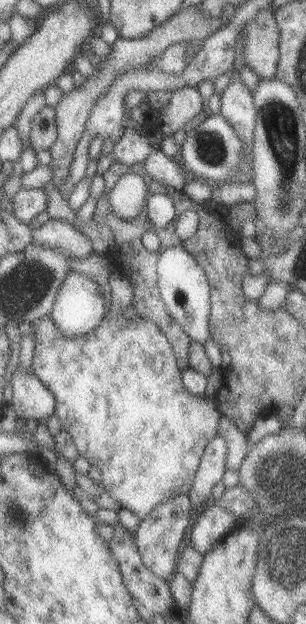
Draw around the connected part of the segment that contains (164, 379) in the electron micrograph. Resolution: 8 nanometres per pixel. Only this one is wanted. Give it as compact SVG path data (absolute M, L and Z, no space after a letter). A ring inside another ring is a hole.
M119 274L108 276L110 286L110 310L104 312L104 318L85 335L79 337L66 337L58 332L52 319L46 315L32 322L34 333L34 348L32 357L32 375L49 391L55 400L55 411L53 415L59 420L60 426L64 432L68 432L72 444L74 444L77 454L86 458L87 462L98 468L101 476L101 487L106 494L120 504L121 508L132 512L138 519L143 519L158 503L164 502L169 498L178 495L186 495L189 491L192 479L195 476L199 458L204 452L204 447L210 442L211 438L217 435L216 427L221 412L216 407L213 397L194 396L188 394L181 382L181 371L177 367L175 356L165 334L149 320L143 318L125 319L120 312L131 304L132 287L130 281L120 277Z

